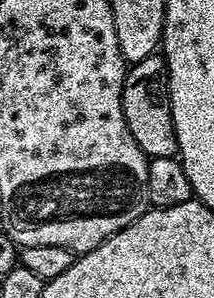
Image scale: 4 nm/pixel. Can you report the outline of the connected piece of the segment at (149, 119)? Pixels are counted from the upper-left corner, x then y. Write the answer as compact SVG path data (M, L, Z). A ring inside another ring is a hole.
M160 54L148 55L146 59L132 64L126 70L121 104L127 129L146 157L172 159L177 155L175 125L169 108L169 76L165 73L165 61Z

